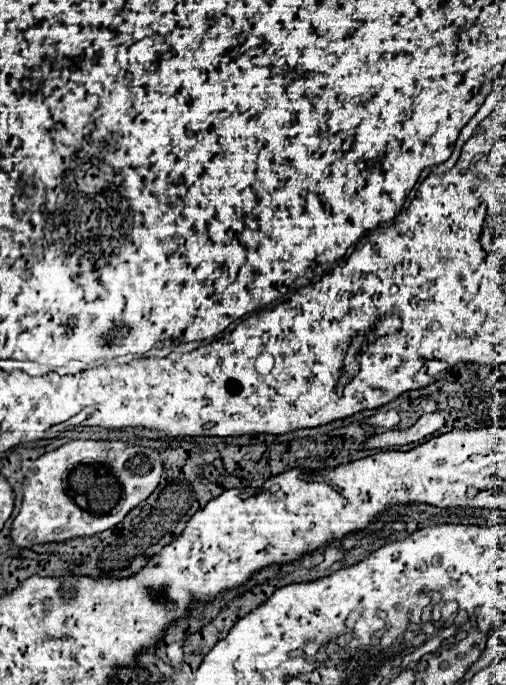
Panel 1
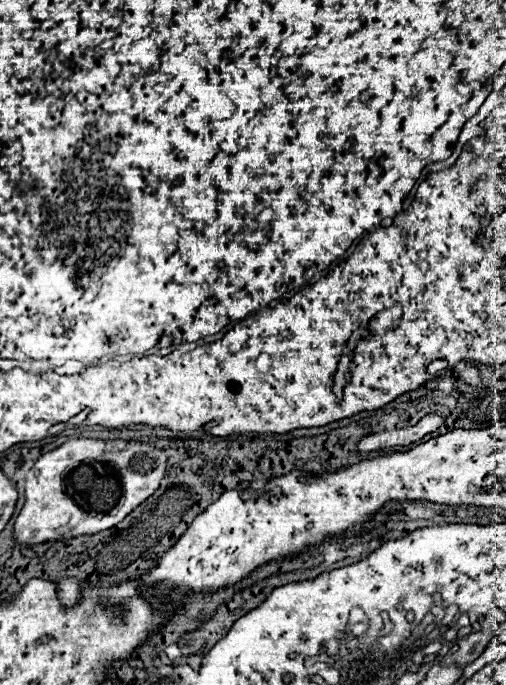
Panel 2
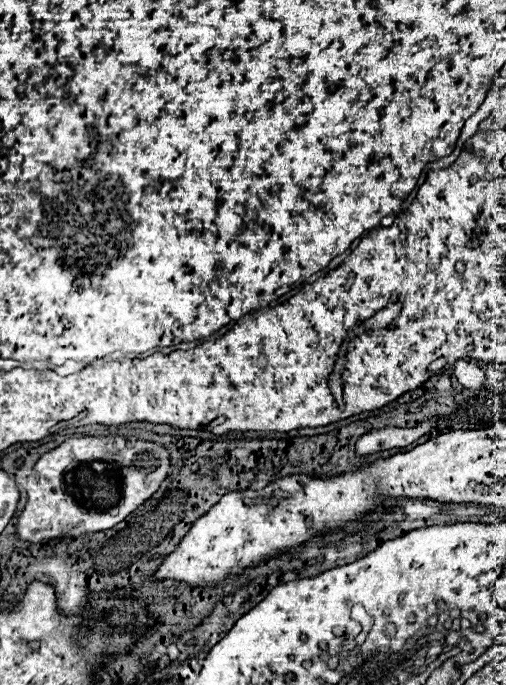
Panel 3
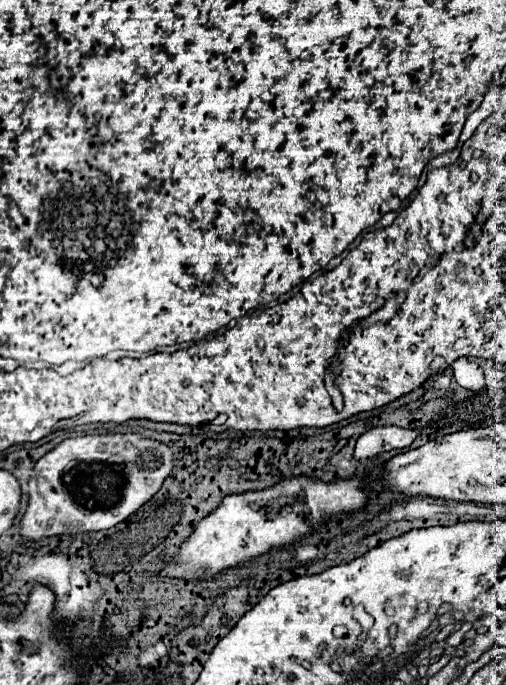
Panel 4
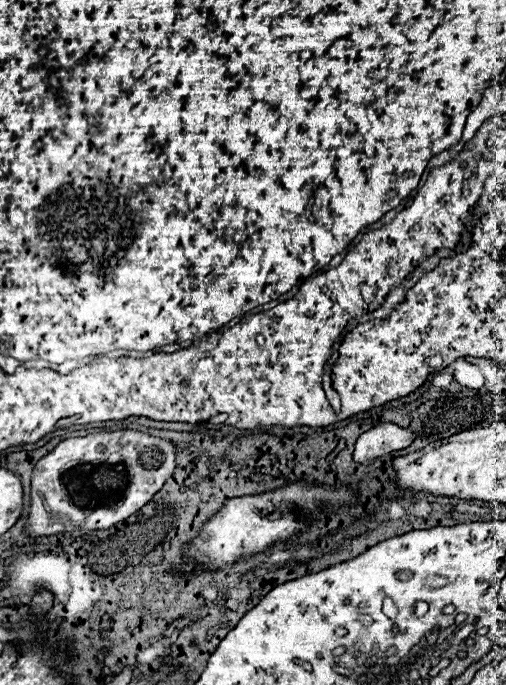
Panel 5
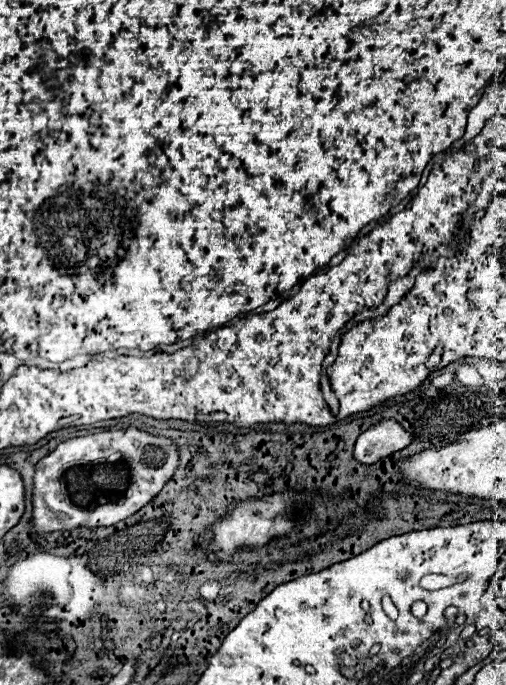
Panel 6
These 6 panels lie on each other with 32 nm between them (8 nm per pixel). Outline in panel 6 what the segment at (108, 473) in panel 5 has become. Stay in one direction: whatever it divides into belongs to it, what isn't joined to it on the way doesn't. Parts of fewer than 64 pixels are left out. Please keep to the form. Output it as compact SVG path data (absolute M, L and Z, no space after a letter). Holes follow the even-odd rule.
M136 428L70 438L58 444L54 452L44 456L36 464L34 490L32 490L32 532L50 534L58 530L74 530L78 526L98 528L126 520L142 506L146 506L164 488L164 484L174 476L176 468L178 468L178 446L170 438L152 436Z

